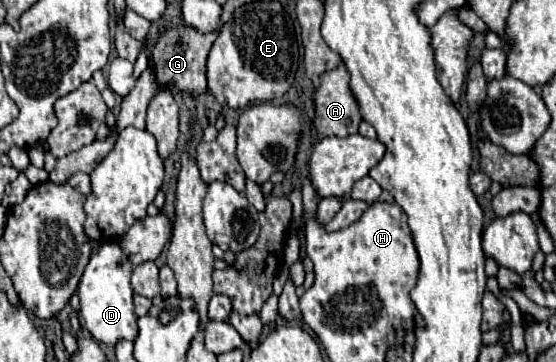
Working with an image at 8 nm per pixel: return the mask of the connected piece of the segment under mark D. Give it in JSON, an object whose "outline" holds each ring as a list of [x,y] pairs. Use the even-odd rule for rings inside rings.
{"outline":[[[103,243],[99,247],[99,251],[91,255],[91,261],[87,263],[81,281],[79,281],[77,295],[81,299],[81,316],[85,319],[84,328],[101,343],[115,345],[121,339],[133,341],[137,337],[137,315],[133,311],[133,289],[131,289],[131,283],[129,283],[131,271],[133,271],[133,263],[123,253],[121,245],[119,243]]]}

